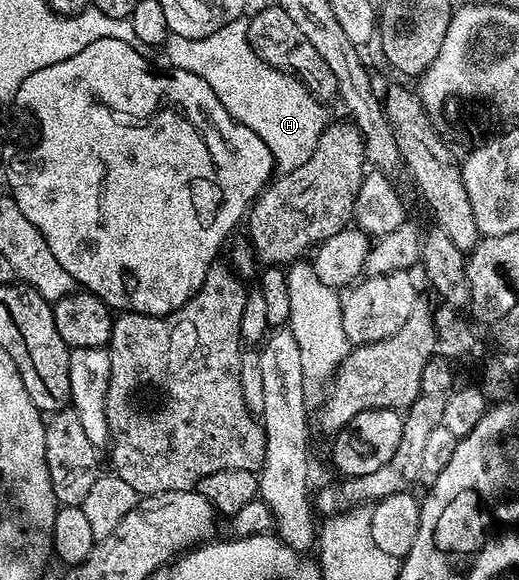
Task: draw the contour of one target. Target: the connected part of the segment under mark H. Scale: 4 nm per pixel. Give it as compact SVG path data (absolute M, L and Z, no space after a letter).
M241 17L230 21L230 25L222 25L218 33L210 33L210 37L178 37L169 34L162 48L163 54L168 54L169 64L182 69L186 73L194 73L194 77L202 77L210 89L214 89L218 101L246 129L254 129L262 141L266 141L266 149L270 149L272 162L277 172L283 173L298 169L306 161L310 161L310 153L318 145L318 137L324 132L330 116L324 112L325 104L304 88L299 79L277 69L262 65L256 55L256 50L248 45L248 19Z

